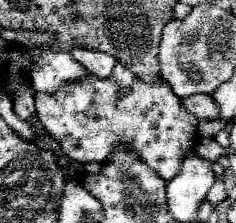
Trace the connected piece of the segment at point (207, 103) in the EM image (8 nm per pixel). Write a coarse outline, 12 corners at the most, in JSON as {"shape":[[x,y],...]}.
{"shape":[[191,95],[183,105],[199,119],[217,119],[219,105],[211,95]]}

